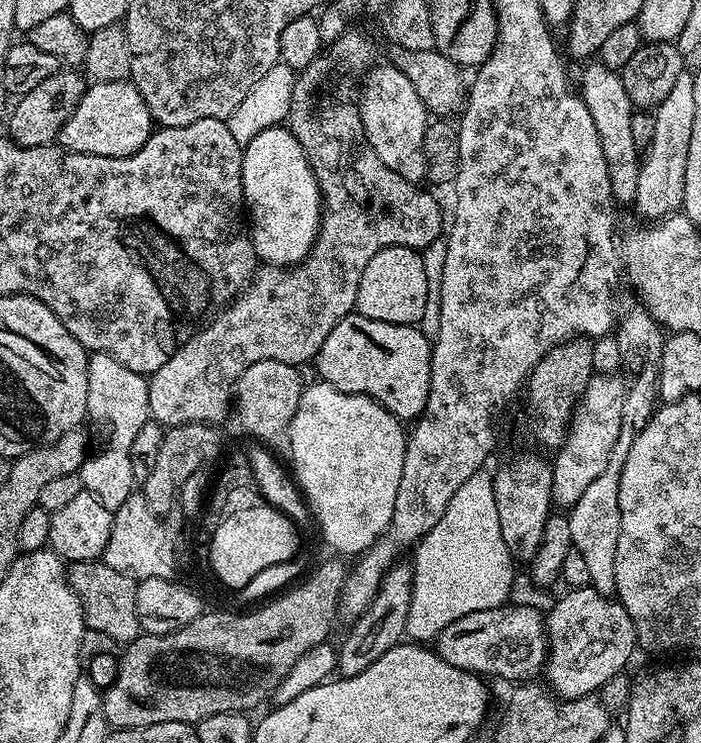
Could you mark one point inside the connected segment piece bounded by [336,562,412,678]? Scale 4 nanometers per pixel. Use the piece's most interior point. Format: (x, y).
(384, 624)

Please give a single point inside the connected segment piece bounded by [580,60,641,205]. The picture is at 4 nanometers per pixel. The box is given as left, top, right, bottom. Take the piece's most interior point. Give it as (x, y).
(602, 93)

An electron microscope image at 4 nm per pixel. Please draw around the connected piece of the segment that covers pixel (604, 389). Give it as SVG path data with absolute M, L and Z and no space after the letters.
M596 374L586 386L586 390L580 395L576 408L572 411L572 418L568 422L568 432L564 436L564 442L555 449L554 463L552 464L552 502L561 509L571 509L572 505L582 498L594 478L606 470L606 462L610 462L610 450L614 450L614 442L618 442L618 430L622 430L622 406L628 396L628 384L620 377L620 374Z

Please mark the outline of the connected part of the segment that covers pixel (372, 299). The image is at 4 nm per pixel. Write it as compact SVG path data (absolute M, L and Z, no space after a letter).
M380 248L358 282L355 311L366 318L393 322L416 322L426 310L426 270L420 264L421 253L415 248Z

